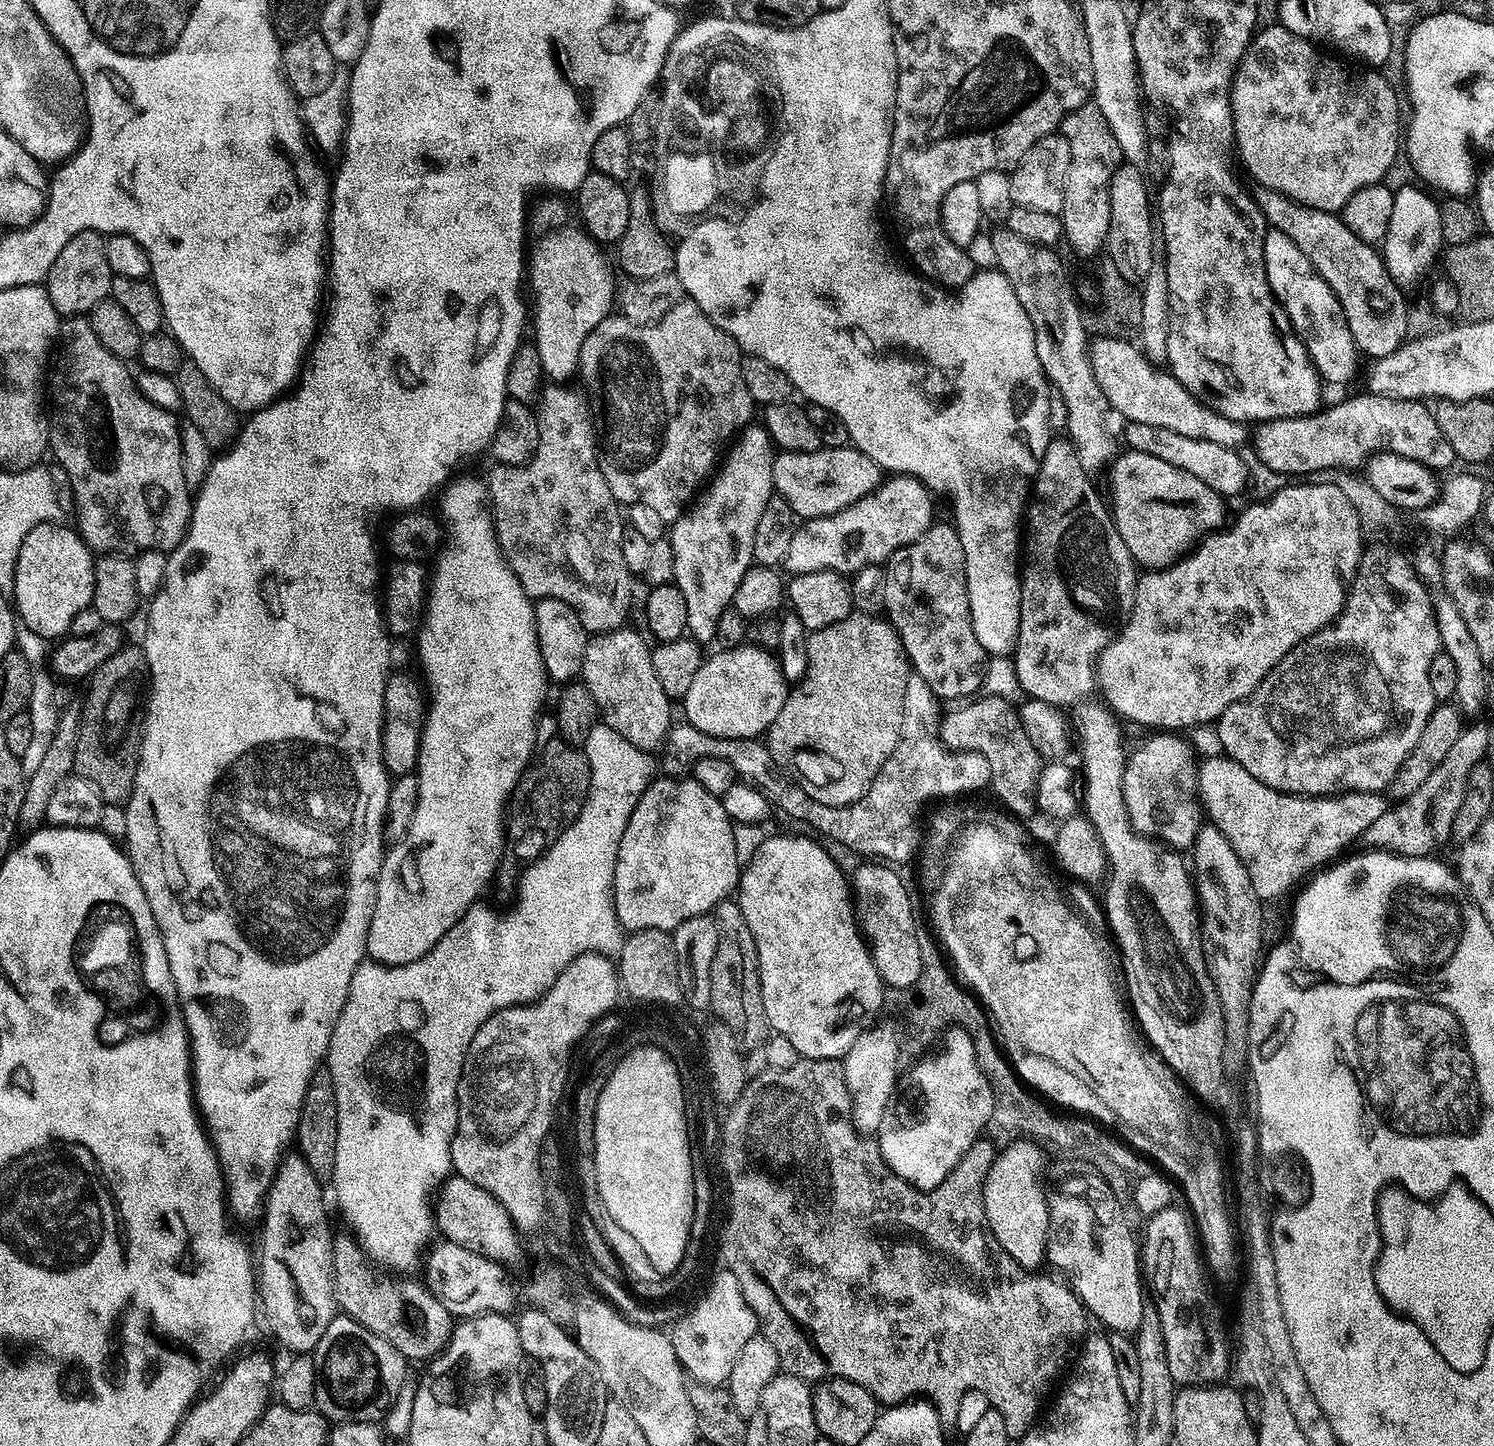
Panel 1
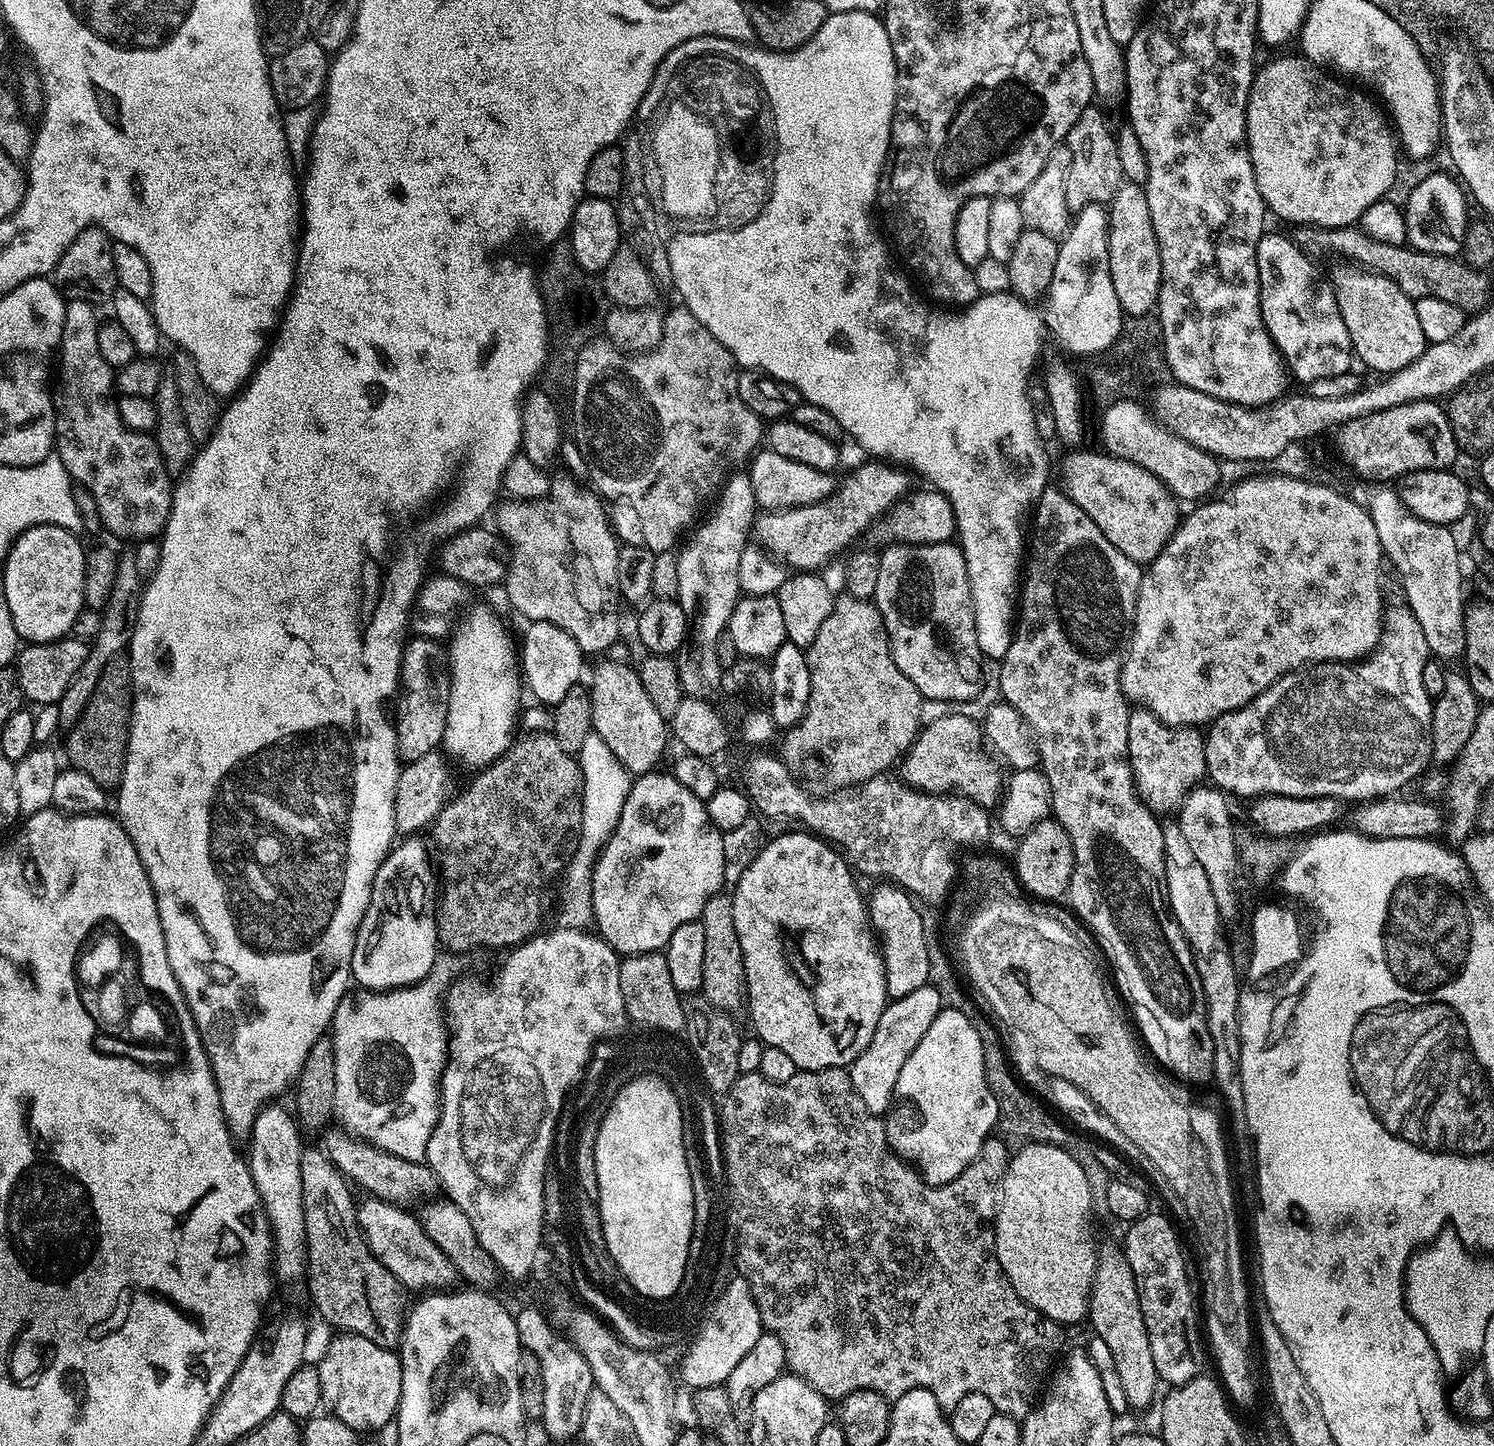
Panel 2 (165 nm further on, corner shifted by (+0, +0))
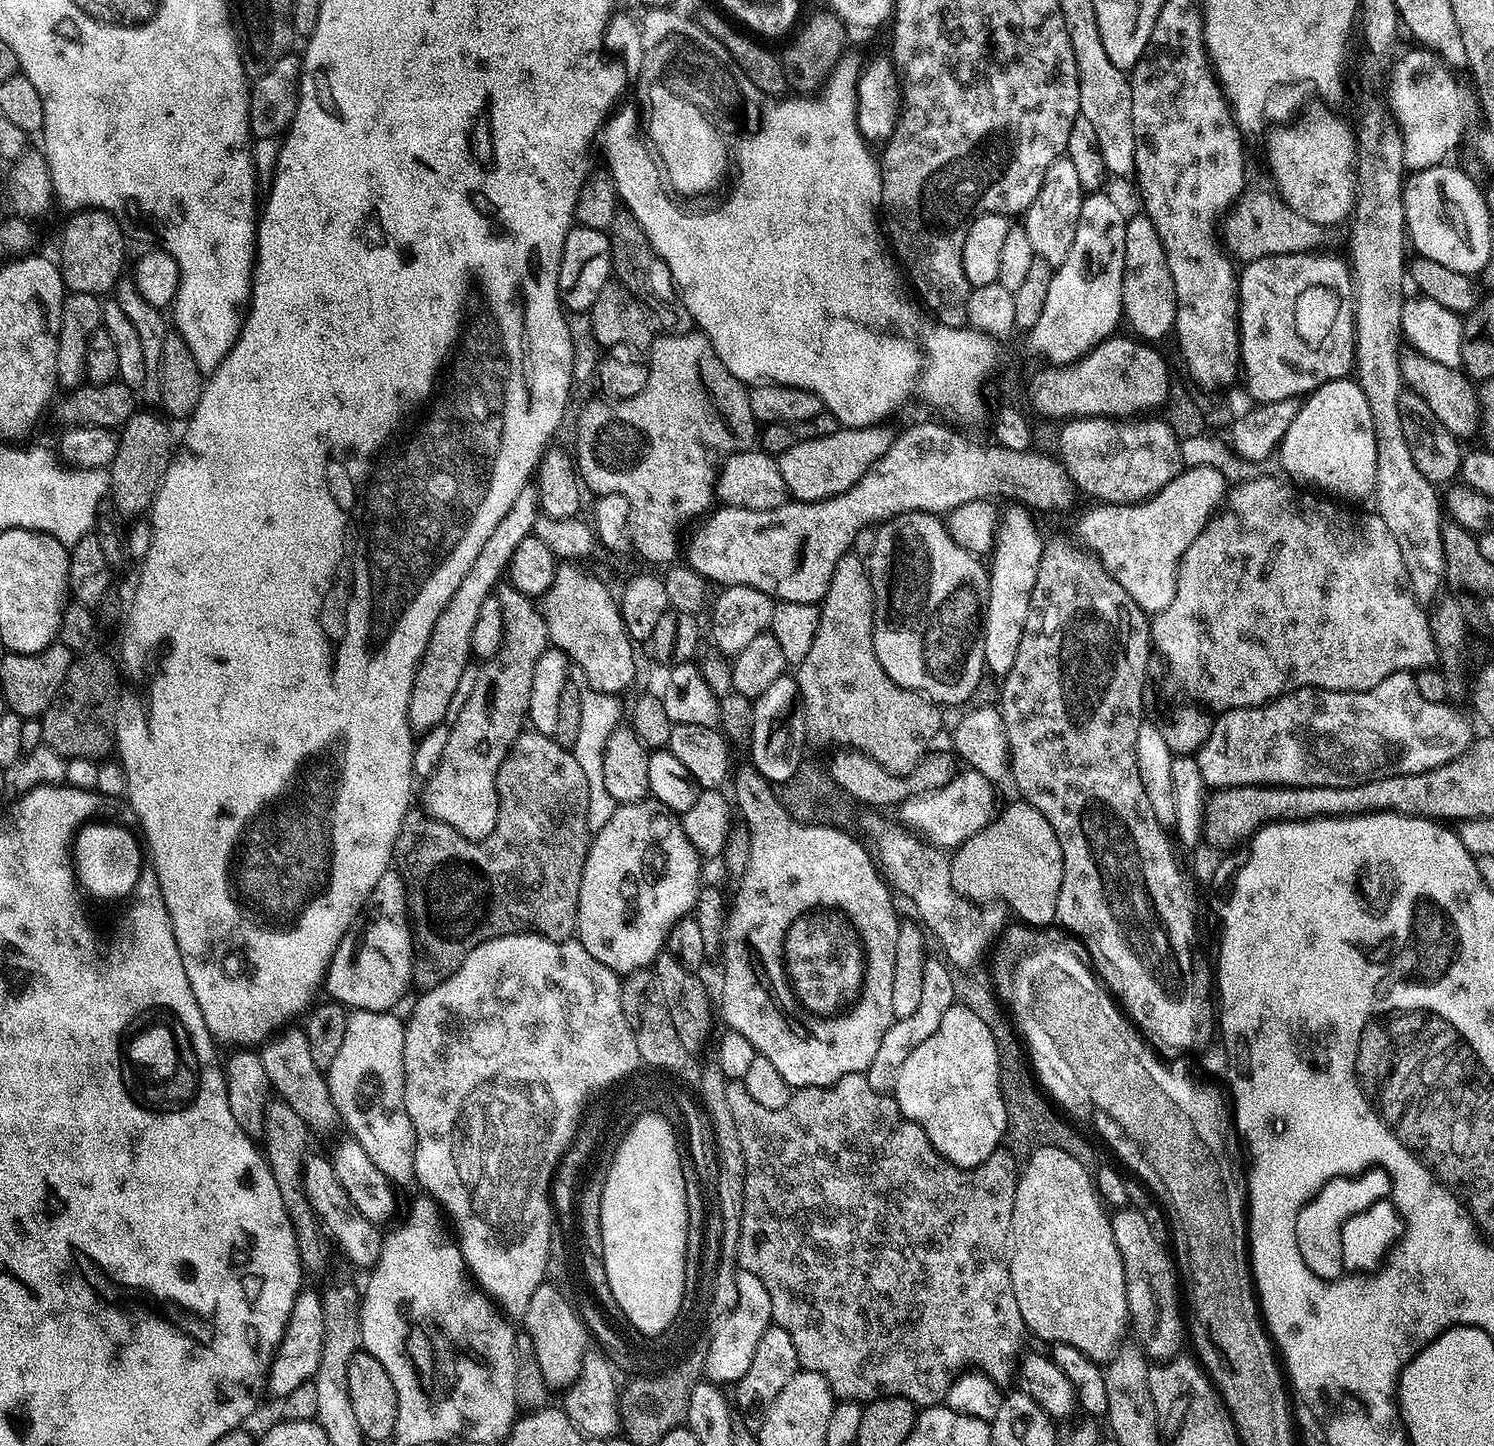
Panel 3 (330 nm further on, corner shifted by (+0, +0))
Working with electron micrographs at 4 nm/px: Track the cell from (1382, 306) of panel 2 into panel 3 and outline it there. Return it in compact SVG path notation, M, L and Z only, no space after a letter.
M1415 350L1401 351L1400 379L1406 385L1407 391L1412 392L1422 402L1426 402L1431 419L1437 420L1450 434L1463 438L1477 431L1478 428L1478 392L1473 381L1459 367L1451 368L1441 362L1434 362Z

